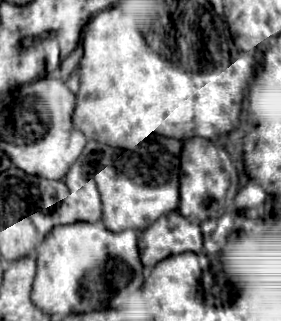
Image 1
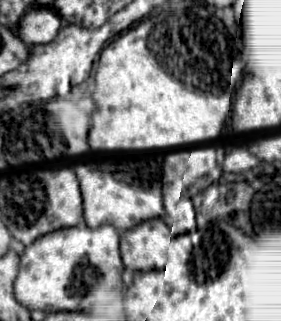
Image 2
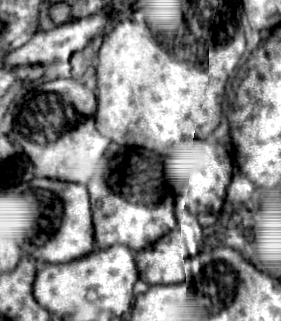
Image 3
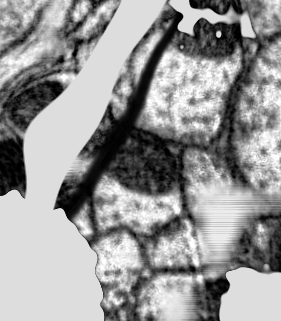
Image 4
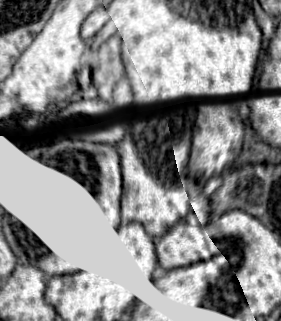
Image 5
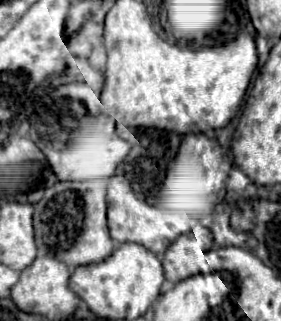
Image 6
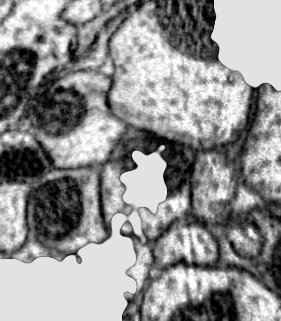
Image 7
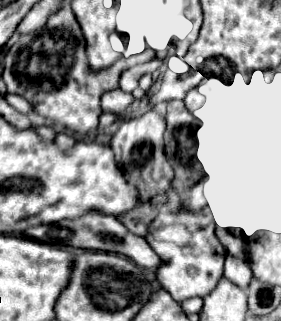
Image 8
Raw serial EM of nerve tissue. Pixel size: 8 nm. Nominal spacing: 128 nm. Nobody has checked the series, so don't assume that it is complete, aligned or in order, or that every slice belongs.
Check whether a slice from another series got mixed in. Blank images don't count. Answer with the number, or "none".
8

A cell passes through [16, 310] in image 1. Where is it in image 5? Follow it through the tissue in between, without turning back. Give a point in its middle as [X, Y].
[22, 304]

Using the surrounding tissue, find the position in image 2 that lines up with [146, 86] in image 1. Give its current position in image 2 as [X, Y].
[160, 107]

